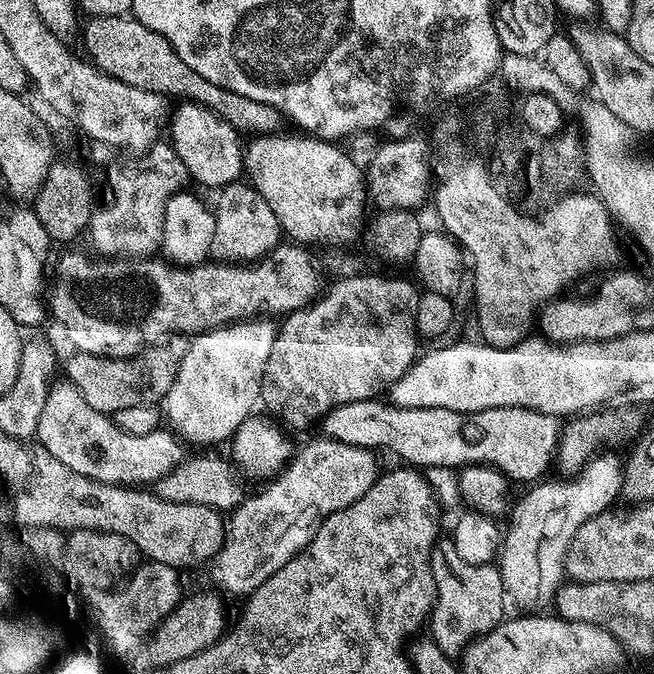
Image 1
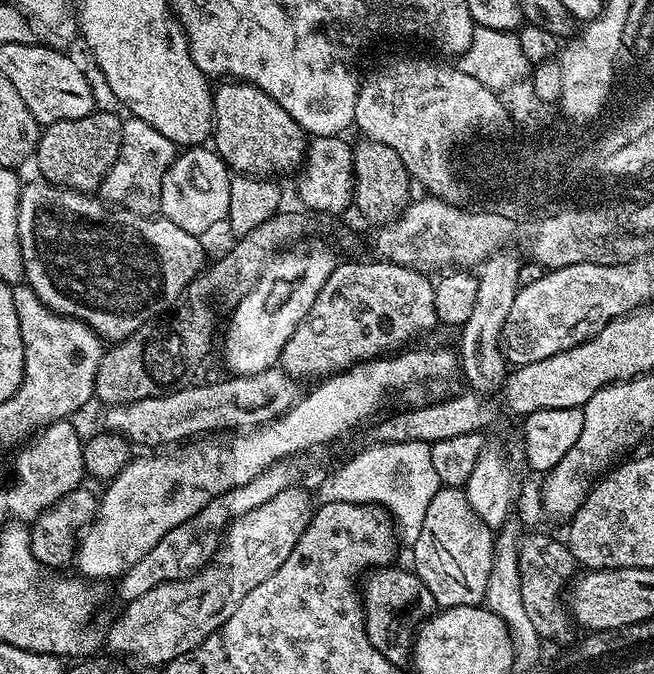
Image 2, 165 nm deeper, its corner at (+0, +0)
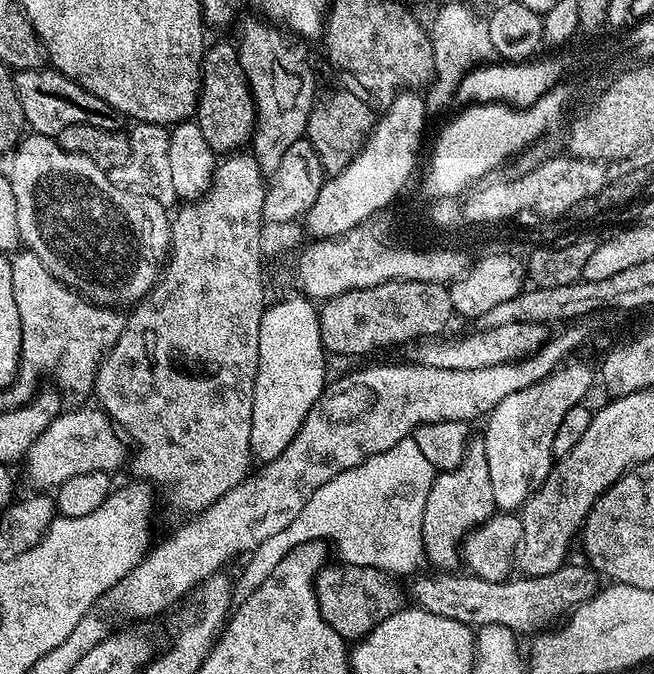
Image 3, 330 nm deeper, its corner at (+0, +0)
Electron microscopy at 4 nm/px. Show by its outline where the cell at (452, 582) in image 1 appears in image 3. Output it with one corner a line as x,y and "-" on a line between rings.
476,438
469,443
459,465
437,471
432,478
432,489
426,498
426,510
422,514
422,538
424,539
424,556
429,565
440,570
452,570
461,563
461,540
468,529
474,528
493,512
497,511
494,502
494,490
490,490
490,469
486,466
483,439

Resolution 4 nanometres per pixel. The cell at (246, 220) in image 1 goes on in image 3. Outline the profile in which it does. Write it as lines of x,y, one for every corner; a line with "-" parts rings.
256,14
249,16
252,17
240,24
240,40
235,41
235,46
244,76
248,80
248,85
252,87
252,100
256,104
256,126
250,141
250,152
259,162
261,173
269,174
278,166
286,148
305,135
313,105
318,99
316,72
308,61
308,48
304,45
307,43
301,37
267,18
261,18

